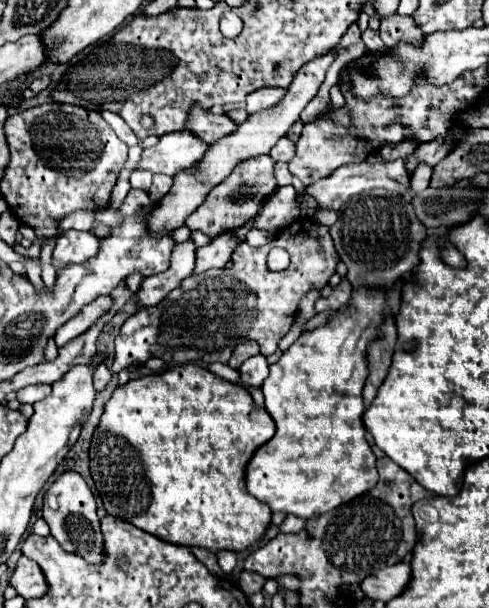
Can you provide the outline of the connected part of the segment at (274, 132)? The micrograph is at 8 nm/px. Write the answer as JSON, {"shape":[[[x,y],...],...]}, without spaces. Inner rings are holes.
{"shape":[[[333,47],[323,55],[317,55],[315,59],[311,59],[307,65],[303,65],[303,69],[299,69],[299,73],[295,75],[295,81],[287,87],[287,95],[285,99],[269,111],[259,111],[255,115],[249,115],[245,123],[241,123],[237,127],[237,131],[229,133],[227,137],[215,141],[205,157],[203,157],[203,165],[199,165],[199,169],[195,173],[177,173],[175,175],[175,183],[171,187],[171,191],[163,197],[163,205],[159,207],[159,213],[155,217],[151,217],[151,229],[163,231],[163,229],[177,229],[185,223],[185,217],[189,217],[207,197],[207,193],[219,185],[223,179],[229,177],[229,173],[235,169],[235,165],[239,165],[245,159],[269,153],[269,149],[279,141],[279,137],[283,137],[289,127],[299,119],[299,113],[305,109],[305,105],[315,97],[315,93],[319,91],[321,83],[325,81],[325,73],[331,67],[331,63],[337,59],[339,49]]]}

